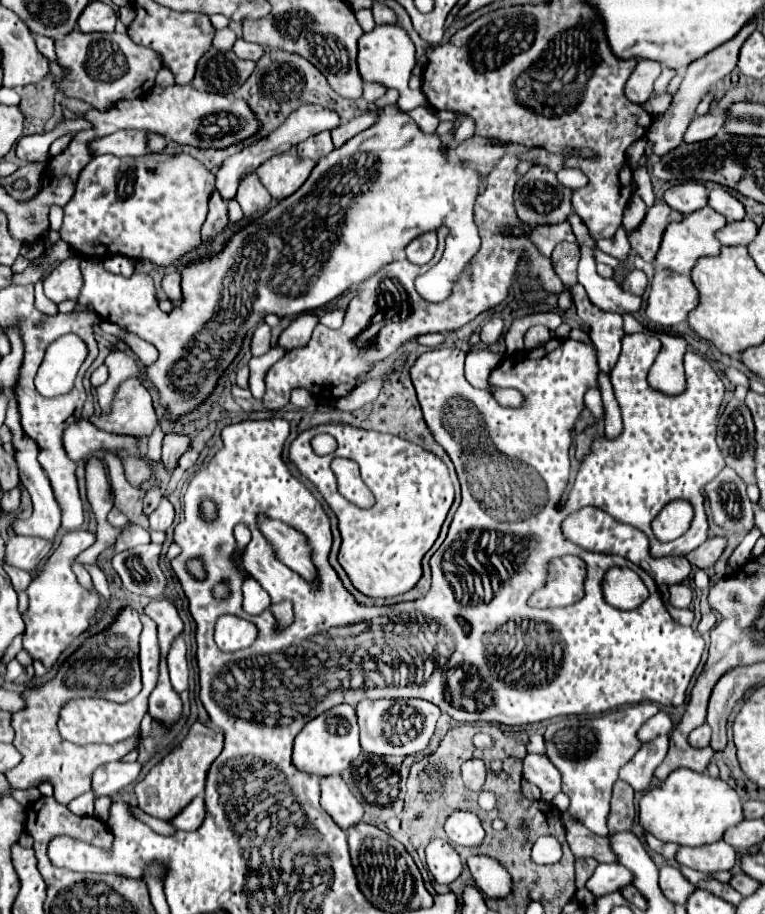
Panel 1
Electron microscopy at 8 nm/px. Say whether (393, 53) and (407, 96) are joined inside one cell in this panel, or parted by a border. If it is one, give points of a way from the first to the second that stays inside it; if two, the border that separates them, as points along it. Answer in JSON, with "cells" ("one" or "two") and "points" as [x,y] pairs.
{"cells":"one","points":[[399,75]]}

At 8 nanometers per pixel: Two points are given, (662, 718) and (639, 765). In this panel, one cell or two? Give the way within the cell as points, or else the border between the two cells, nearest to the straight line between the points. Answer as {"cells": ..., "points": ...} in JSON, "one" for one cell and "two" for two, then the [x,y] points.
{"cells":"two","points":[[642,744],[648,743],[649,741],[656,739],[659,735],[670,734]]}

